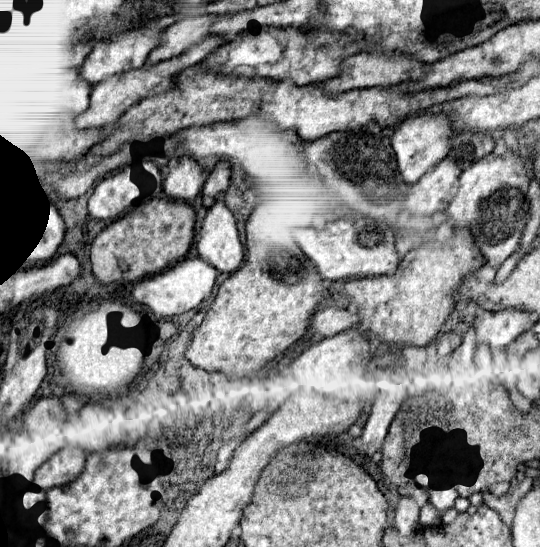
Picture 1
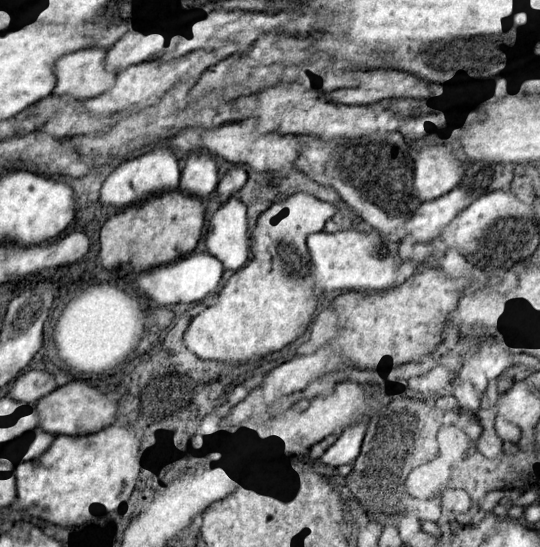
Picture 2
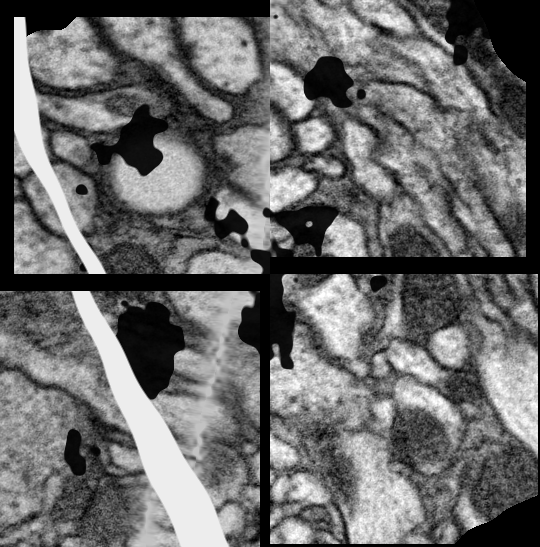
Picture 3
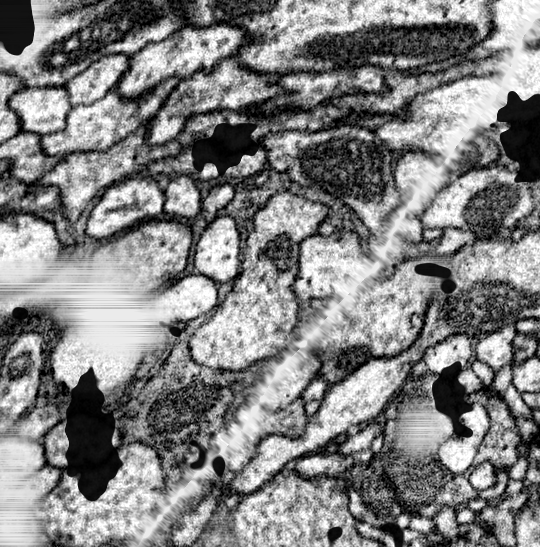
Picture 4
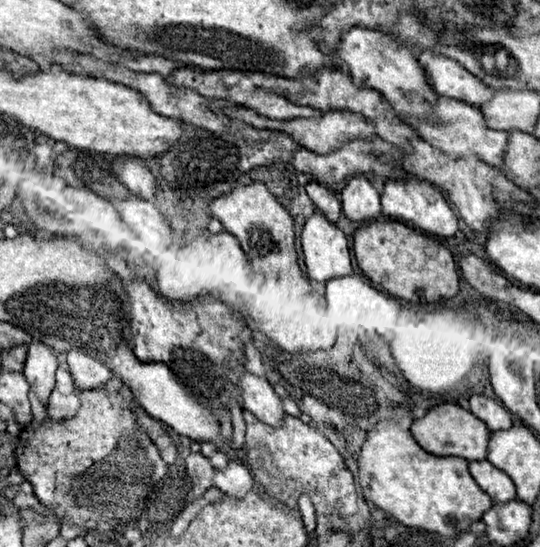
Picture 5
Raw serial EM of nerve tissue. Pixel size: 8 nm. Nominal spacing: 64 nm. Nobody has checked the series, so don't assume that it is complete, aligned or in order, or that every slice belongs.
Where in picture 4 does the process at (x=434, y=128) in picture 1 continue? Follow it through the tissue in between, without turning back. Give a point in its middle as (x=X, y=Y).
(x=417, y=172)

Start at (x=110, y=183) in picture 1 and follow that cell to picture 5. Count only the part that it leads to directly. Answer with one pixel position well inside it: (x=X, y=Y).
(x=415, y=204)

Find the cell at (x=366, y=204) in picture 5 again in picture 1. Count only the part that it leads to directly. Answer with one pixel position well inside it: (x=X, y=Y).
(x=185, y=182)

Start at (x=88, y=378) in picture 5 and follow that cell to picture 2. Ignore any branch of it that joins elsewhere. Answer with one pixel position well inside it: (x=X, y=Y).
(x=439, y=379)

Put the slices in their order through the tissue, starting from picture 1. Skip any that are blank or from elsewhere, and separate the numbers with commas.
1, 2, 3, 4, 5

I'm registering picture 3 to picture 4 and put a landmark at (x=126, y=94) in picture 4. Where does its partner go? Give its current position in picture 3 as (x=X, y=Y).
(x=376, y=42)

